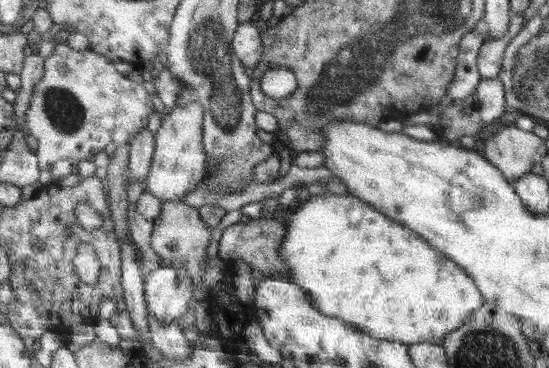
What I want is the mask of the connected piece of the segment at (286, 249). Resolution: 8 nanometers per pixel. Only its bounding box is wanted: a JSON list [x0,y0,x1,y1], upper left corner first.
[278,194,485,345]

